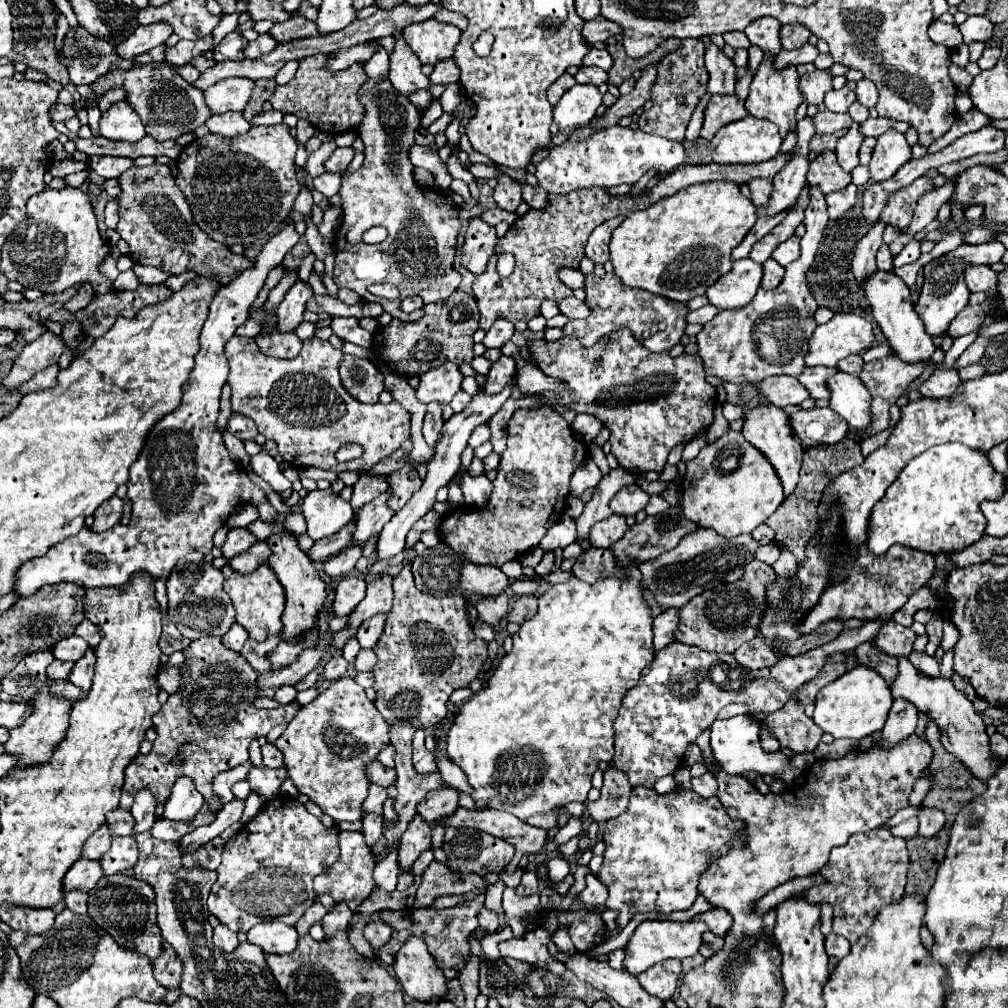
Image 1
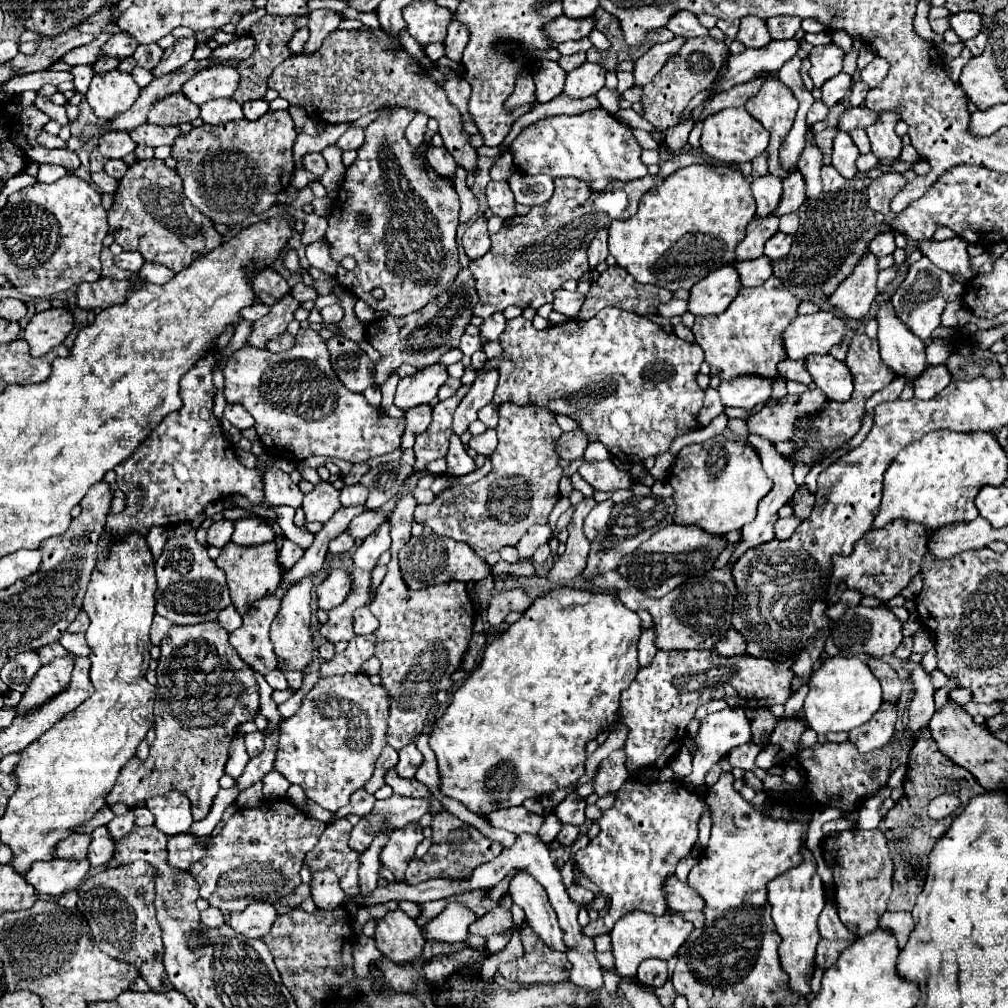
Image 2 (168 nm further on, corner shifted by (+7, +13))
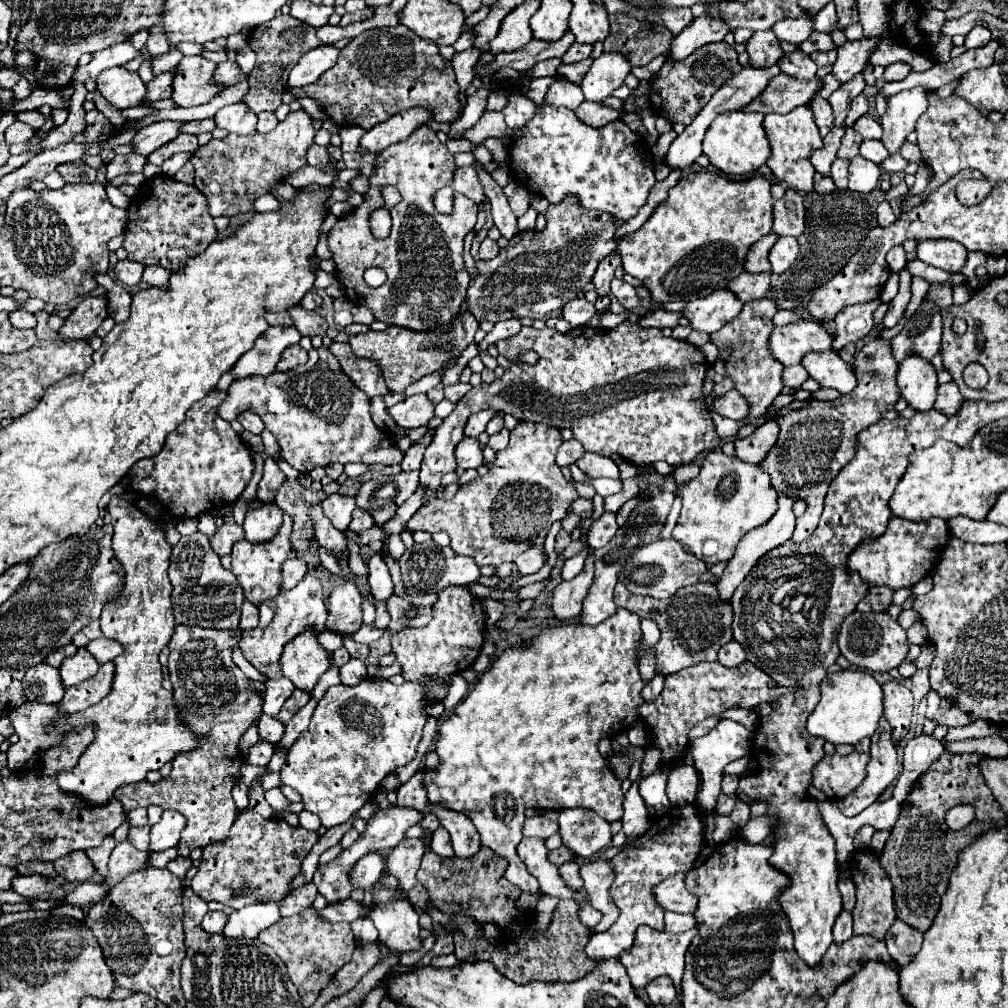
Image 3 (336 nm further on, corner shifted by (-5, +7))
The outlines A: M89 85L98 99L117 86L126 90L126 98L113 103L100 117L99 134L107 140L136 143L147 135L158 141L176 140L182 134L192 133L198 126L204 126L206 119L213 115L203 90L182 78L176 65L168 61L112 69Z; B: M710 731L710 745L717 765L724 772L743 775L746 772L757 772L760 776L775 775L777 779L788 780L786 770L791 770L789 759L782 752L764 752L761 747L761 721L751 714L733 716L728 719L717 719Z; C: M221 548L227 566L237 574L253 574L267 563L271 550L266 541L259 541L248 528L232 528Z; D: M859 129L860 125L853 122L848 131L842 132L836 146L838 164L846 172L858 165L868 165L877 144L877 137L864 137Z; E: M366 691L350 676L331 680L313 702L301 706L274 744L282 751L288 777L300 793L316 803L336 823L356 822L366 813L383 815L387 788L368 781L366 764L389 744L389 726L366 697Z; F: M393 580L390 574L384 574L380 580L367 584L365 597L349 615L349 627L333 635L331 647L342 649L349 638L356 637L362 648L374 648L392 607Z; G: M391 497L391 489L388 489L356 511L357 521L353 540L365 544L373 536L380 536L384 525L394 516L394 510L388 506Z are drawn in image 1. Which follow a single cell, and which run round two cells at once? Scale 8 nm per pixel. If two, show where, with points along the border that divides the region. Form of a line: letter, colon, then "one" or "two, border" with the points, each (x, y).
A: two, border (123, 100), (141, 119), (147, 134)
B: one
C: two, border (259, 541), (250, 548), (226, 560)
D: two, border (864, 137), (858, 148), (859, 164)
E: two, border (371, 783), (362, 802), (363, 814)
F: two, border (386, 613), (373, 613), (357, 628), (355, 636)
G: one

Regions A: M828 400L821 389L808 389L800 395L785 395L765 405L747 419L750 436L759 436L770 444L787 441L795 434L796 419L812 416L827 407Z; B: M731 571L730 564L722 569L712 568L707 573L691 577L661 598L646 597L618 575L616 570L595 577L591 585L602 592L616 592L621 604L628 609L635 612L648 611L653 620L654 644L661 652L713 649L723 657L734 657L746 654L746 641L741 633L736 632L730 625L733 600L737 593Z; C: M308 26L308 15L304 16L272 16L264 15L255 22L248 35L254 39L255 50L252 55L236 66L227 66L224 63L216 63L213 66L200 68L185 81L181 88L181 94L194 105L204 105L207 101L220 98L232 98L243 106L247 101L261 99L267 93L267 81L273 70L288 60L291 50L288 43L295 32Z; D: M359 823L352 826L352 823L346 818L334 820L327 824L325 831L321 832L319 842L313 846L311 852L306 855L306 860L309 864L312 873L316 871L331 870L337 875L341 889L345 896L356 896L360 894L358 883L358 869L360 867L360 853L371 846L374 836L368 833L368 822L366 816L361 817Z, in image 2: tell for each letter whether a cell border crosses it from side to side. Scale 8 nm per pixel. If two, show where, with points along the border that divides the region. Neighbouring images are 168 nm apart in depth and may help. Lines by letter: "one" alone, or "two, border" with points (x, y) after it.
A: one
B: two, border (731, 628), (714, 643), (713, 648)
C: two, border (236, 66), (239, 80), (236, 89), (232, 93), (232, 97)
D: two, border (352, 826), (347, 844), (359, 854)

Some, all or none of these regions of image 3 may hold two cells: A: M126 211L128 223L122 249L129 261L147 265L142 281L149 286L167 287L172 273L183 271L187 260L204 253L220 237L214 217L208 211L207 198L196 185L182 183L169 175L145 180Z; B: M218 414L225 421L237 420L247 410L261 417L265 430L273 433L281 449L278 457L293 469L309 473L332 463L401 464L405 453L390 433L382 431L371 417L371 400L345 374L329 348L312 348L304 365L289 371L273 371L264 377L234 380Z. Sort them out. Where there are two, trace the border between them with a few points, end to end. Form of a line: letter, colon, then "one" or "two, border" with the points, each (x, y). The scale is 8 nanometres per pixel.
A: two, border (147, 265), (156, 264), (171, 273)
B: one

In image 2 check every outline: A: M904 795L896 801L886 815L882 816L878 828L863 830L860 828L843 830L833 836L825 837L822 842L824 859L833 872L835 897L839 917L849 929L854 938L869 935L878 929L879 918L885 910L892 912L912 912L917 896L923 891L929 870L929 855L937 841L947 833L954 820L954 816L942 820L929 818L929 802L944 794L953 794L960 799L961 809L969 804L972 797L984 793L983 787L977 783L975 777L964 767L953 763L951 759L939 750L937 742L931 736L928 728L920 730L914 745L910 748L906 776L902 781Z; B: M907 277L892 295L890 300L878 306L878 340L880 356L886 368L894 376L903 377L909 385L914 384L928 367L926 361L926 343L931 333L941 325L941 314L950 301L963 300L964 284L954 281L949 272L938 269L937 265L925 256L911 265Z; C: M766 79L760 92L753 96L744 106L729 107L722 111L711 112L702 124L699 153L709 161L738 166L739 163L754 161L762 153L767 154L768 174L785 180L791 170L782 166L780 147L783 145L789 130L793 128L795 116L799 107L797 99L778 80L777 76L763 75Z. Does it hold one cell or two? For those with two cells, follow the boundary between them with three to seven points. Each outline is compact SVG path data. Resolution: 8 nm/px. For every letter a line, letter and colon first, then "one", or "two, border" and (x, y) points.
A: two, border (877, 828), (885, 837), (892, 862), (891, 891), (886, 903), (887, 909)
B: two, border (890, 300), (893, 314), (897, 319), (924, 342)
C: two, border (744, 106), (769, 133), (766, 152)

